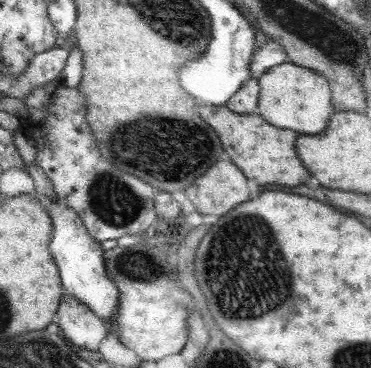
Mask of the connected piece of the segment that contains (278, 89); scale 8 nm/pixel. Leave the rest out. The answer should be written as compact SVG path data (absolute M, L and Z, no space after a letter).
M282 63L278 67L269 68L258 79L260 98L257 114L262 116L275 128L288 128L300 134L320 134L330 116L330 86L328 79L315 69L304 68L294 63Z

